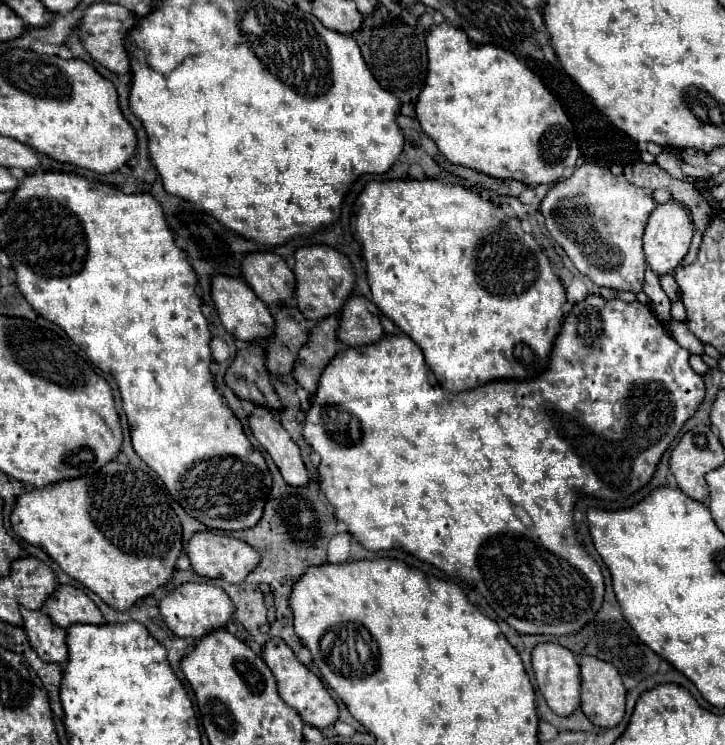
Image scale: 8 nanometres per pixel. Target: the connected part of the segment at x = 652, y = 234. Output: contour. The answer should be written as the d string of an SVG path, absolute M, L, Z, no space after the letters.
M668 200L664 204L658 204L656 210L650 214L646 232L644 232L644 254L646 254L646 264L656 272L664 274L674 270L682 258L686 256L690 242L694 236L694 224L690 212L676 200Z

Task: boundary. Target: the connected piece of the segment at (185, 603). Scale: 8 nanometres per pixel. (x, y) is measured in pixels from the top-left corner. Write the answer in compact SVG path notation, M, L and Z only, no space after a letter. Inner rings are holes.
M186 582L186 584L172 586L170 590L166 590L166 596L158 600L158 610L164 622L168 624L168 628L176 636L196 638L196 640L198 636L204 636L208 630L226 626L230 620L230 614L234 612L232 600L222 588L210 586L210 584L194 584L194 582Z

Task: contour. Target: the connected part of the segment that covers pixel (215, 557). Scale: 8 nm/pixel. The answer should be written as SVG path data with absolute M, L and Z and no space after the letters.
M214 532L192 534L192 538L186 544L186 554L190 558L192 570L198 576L222 578L226 582L242 582L248 576L248 572L260 562L260 556L252 546L244 544L242 540L236 540L236 538L230 538L230 536L220 536L220 534L214 534Z

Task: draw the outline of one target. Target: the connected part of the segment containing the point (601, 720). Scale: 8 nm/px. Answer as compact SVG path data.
M580 656L580 708L584 716L602 728L616 726L624 716L624 696L618 670L598 658Z

